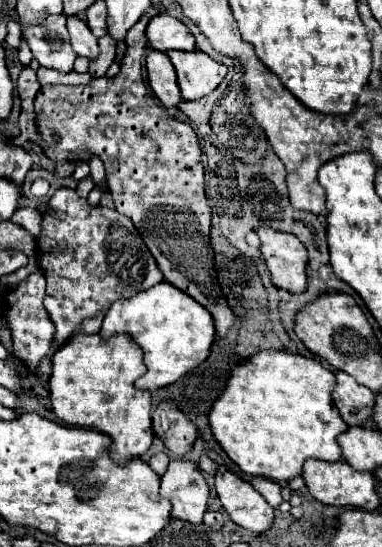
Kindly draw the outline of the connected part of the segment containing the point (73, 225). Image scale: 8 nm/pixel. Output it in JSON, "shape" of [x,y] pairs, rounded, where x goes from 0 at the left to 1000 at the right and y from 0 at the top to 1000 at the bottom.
{"shape":[[[160,342],[123,367],[123,389],[107,400],[92,473],[123,510],[118,565],[144,590],[149,616],[128,649],[102,671],[102,689],[128,689],[134,649],[196,609],[254,609],[270,580],[306,547],[348,543],[427,514],[427,503],[380,452],[348,404],[285,378],[238,378],[202,346]]]}

